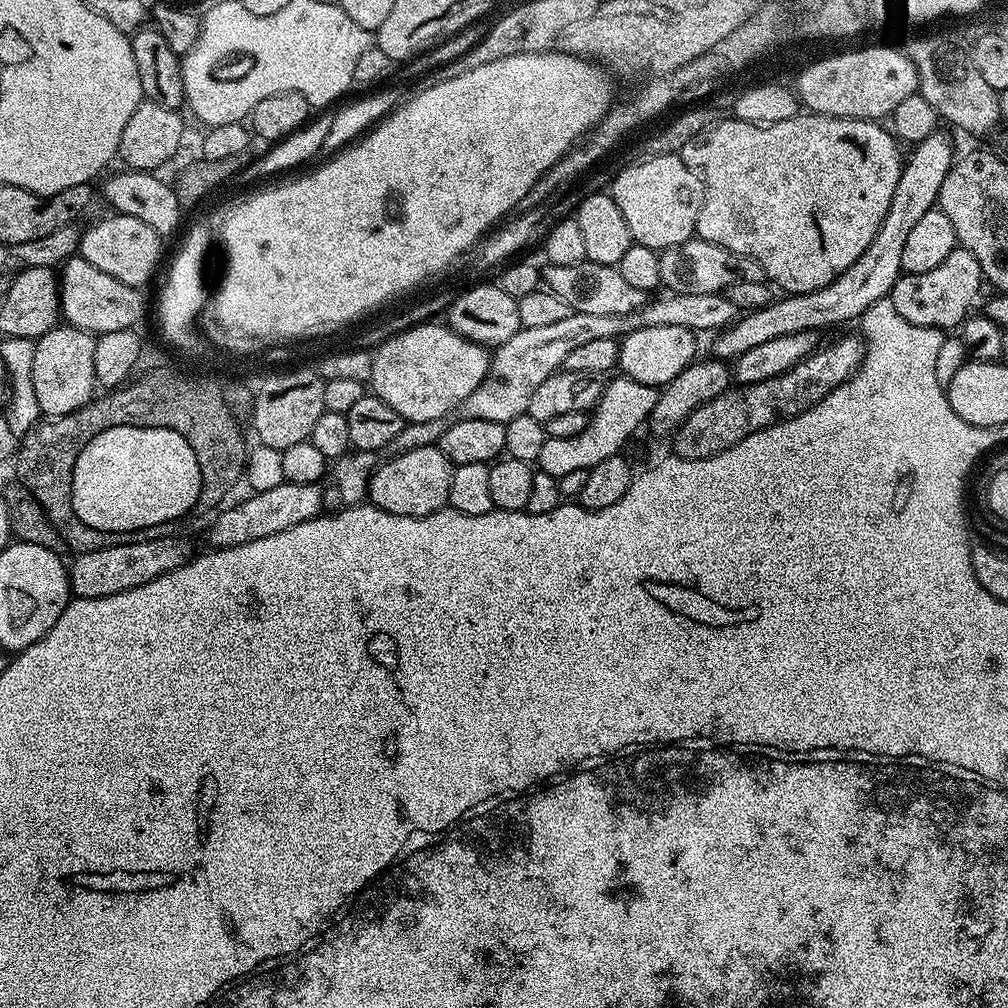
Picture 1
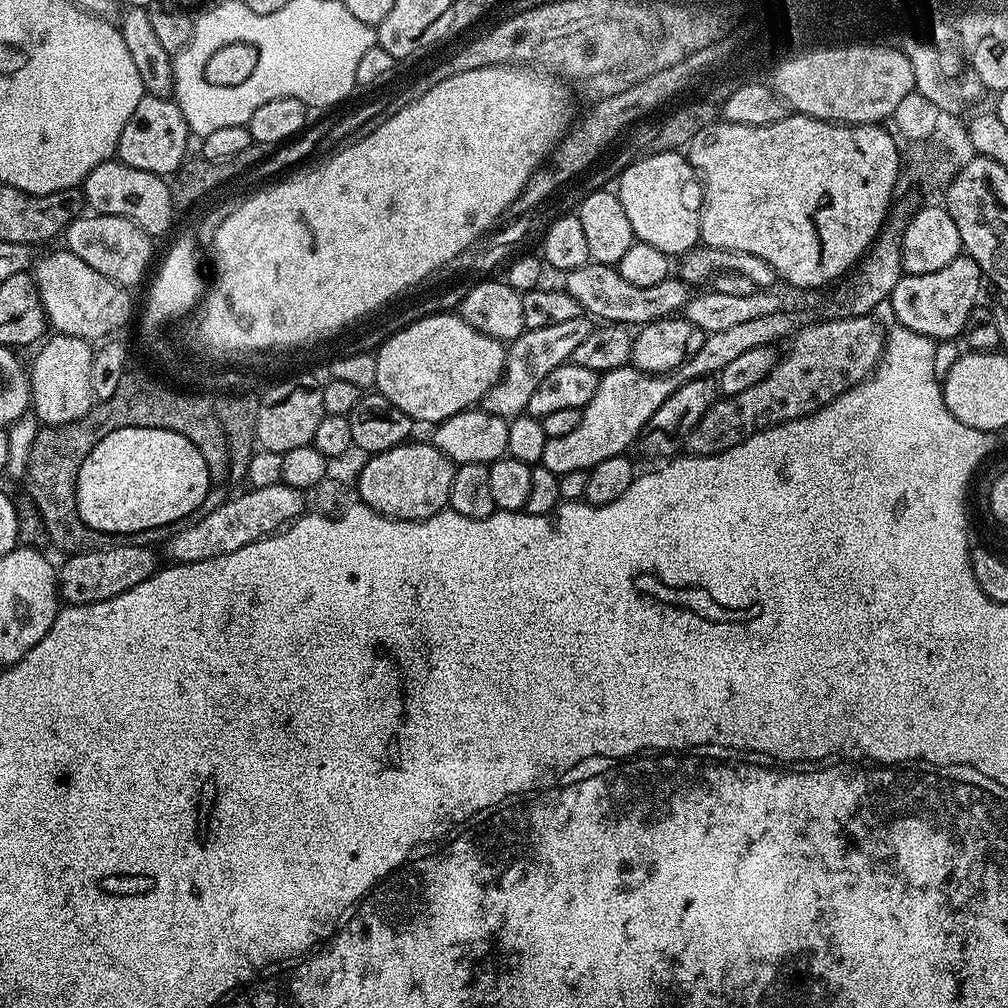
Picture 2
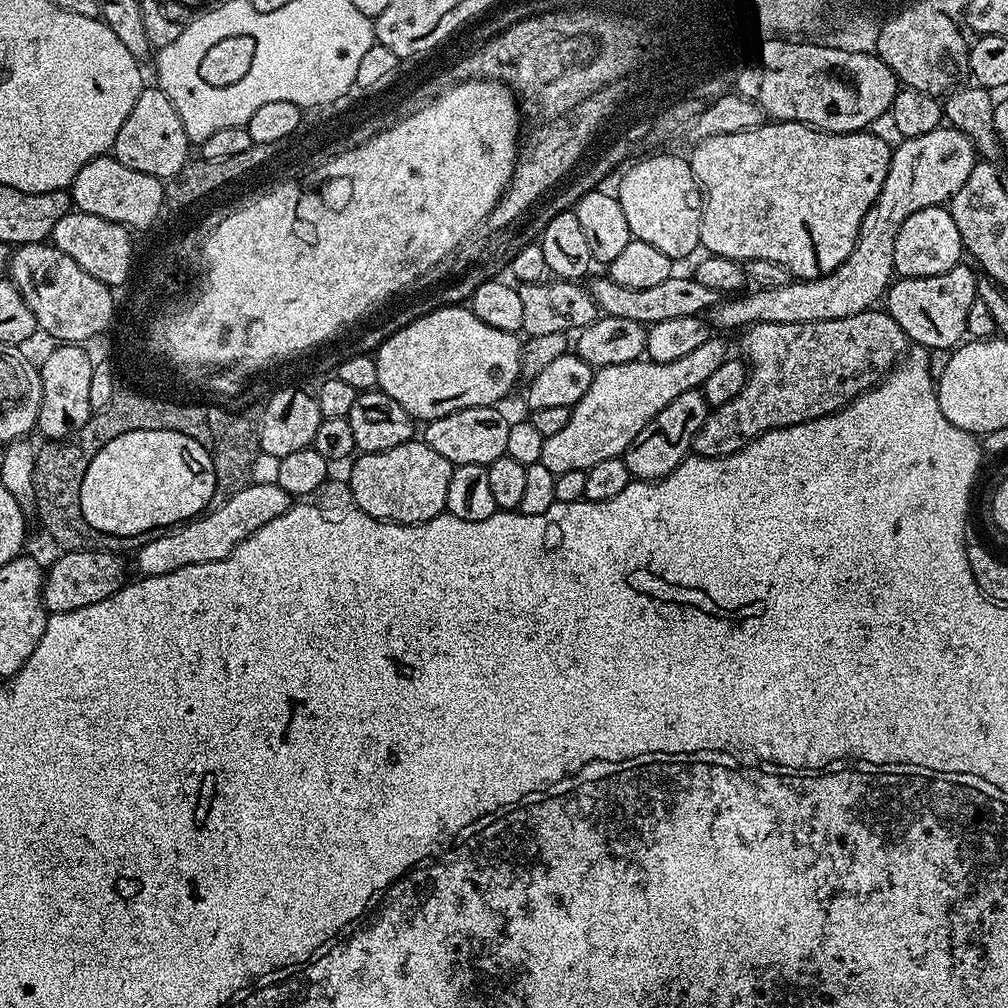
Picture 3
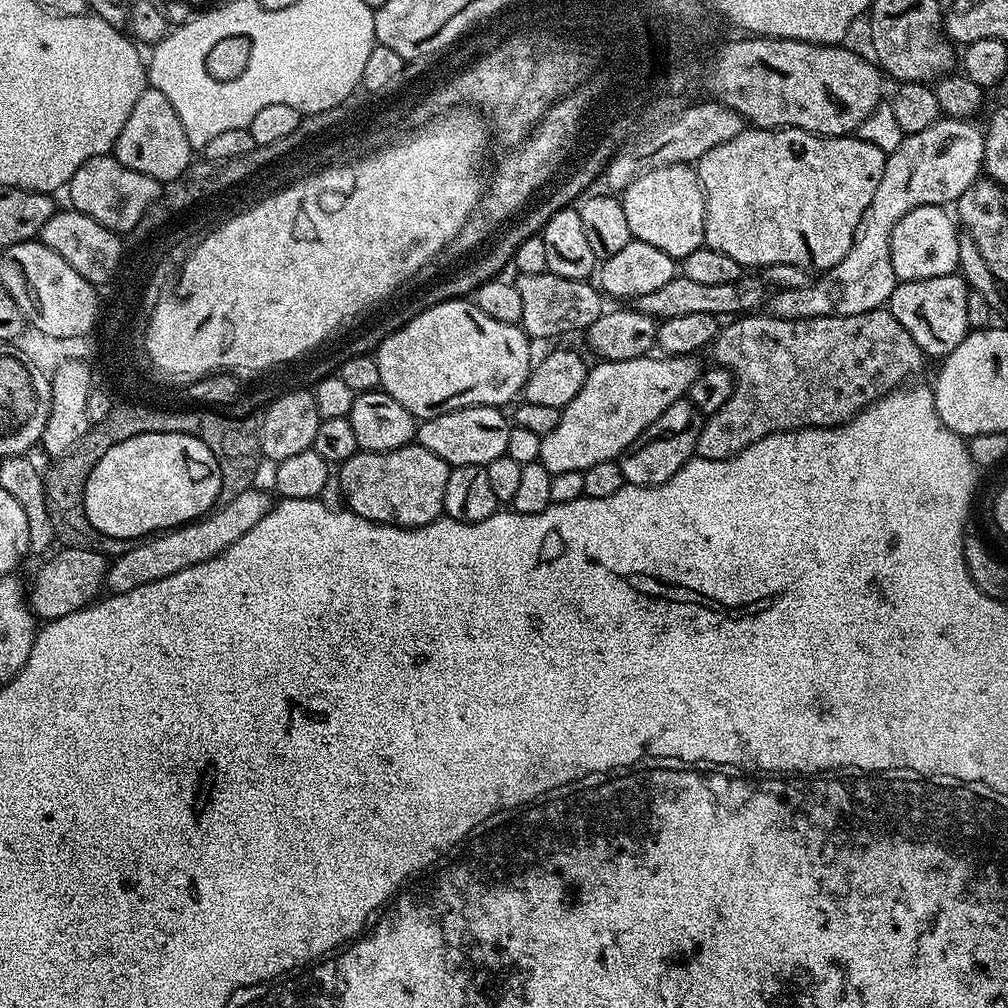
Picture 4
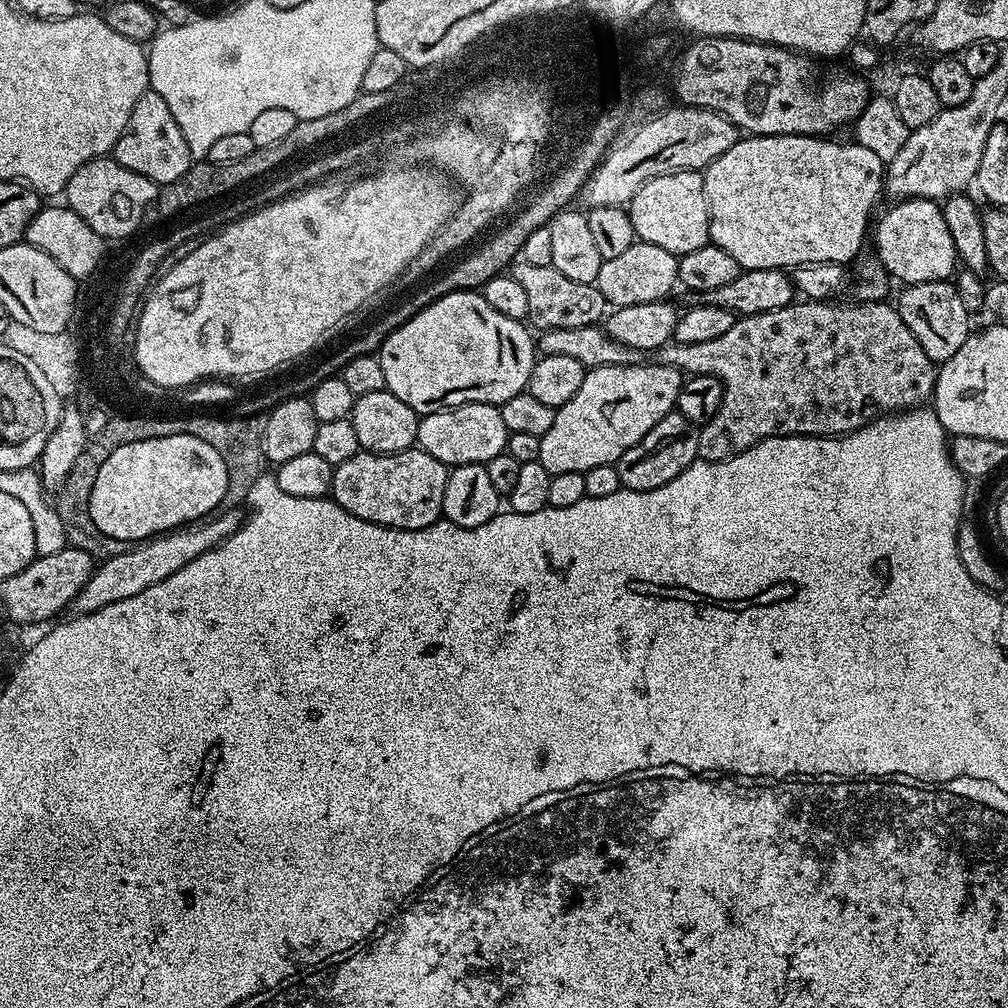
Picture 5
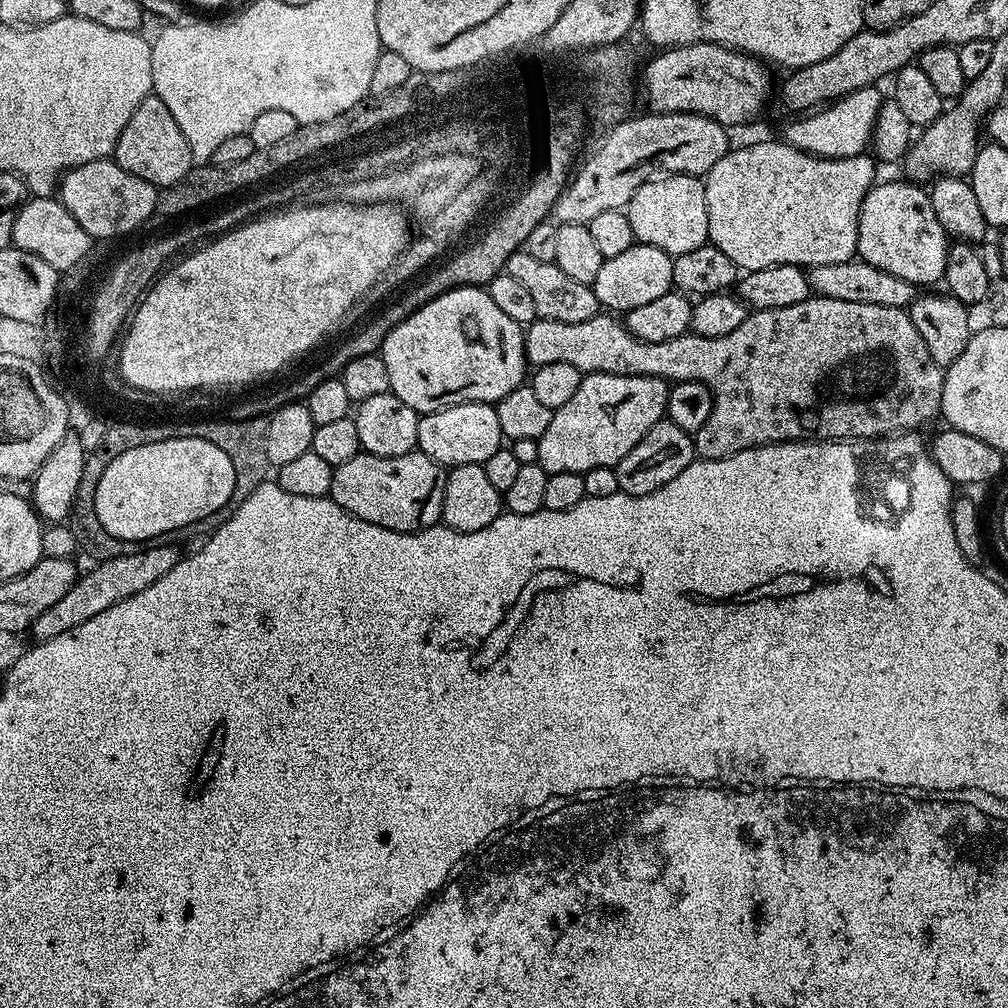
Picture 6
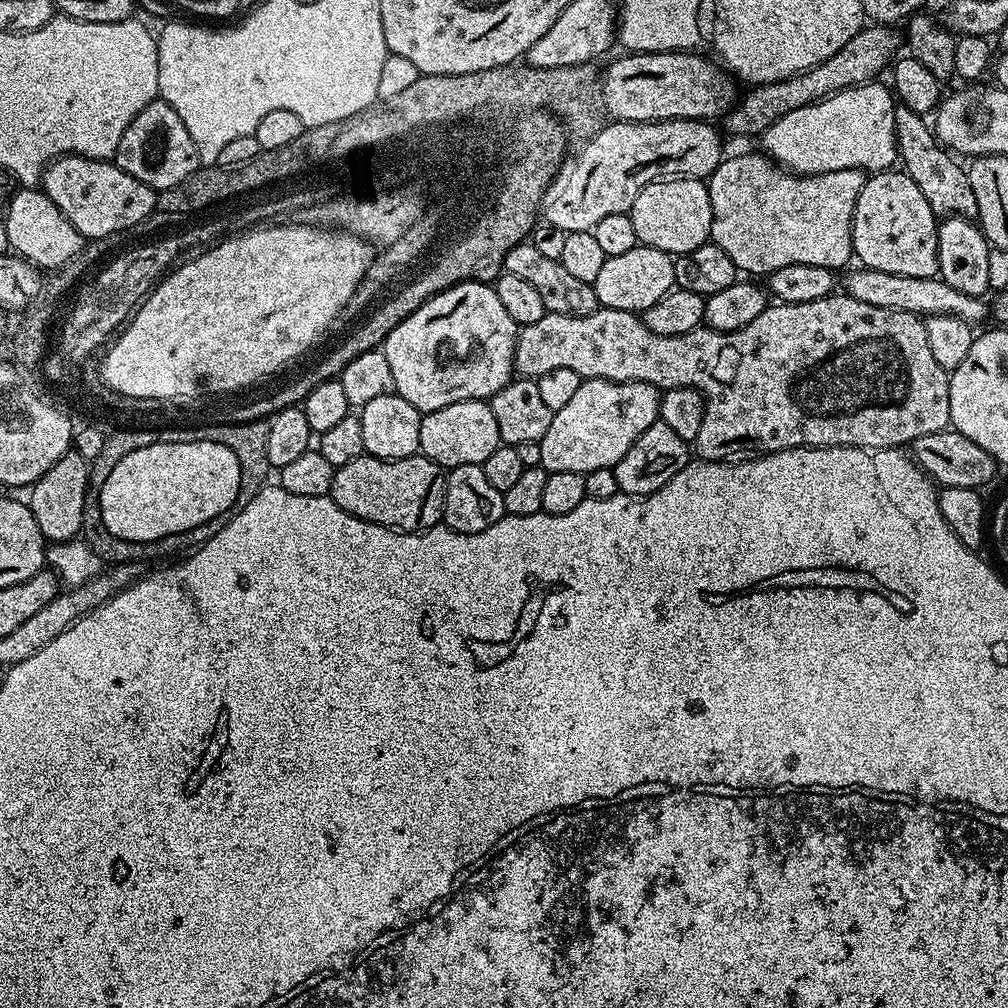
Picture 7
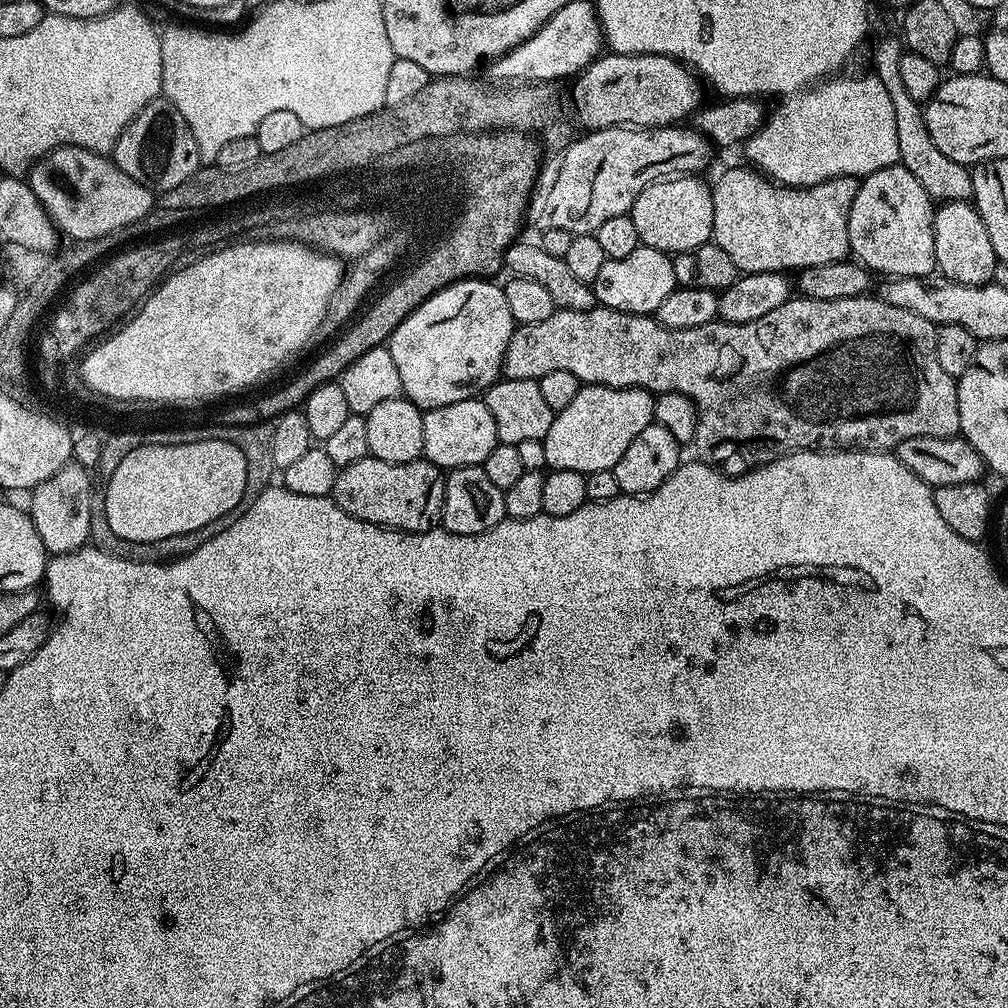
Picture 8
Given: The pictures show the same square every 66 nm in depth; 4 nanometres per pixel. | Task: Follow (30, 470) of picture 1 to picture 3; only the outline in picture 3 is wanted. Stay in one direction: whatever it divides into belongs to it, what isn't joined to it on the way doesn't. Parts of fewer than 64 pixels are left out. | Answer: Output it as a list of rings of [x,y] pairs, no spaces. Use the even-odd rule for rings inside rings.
[[[79,428],[73,436],[66,440],[48,442],[37,451],[36,465],[34,466],[34,494],[36,495],[35,515],[44,523],[46,531],[52,535],[56,544],[61,544],[61,549],[80,552],[81,550],[95,550],[97,552],[123,551],[122,545],[127,544],[125,536],[111,536],[105,532],[94,530],[90,522],[82,514],[80,505],[80,487],[82,478],[86,474],[86,466],[94,458],[95,452],[86,452],[82,442],[82,429]]]

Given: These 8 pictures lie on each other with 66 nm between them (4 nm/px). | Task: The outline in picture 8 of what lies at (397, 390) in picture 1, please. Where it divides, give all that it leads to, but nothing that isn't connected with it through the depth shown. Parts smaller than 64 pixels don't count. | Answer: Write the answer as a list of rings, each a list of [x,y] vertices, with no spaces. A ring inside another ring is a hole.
[[[488,278],[460,280],[434,294],[414,314],[394,330],[386,345],[394,366],[398,366],[398,378],[402,378],[401,391],[417,408],[427,410],[438,406],[450,406],[450,402],[471,400],[484,389],[496,383],[501,375],[500,367],[506,354],[506,346],[512,337],[514,321],[506,294],[499,283]]]

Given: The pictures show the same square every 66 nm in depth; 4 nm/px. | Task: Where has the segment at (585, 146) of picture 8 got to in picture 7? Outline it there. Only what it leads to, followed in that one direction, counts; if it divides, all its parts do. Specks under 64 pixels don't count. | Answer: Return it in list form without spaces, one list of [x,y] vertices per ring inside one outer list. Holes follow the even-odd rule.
[[[651,120],[645,124],[605,123],[598,135],[583,141],[581,148],[584,149],[573,160],[571,157],[561,164],[560,171],[550,182],[544,201],[540,204],[539,215],[543,223],[558,226],[558,230],[566,233],[590,232],[609,214],[631,213],[636,193],[655,180],[711,176],[712,171],[726,156],[726,151],[720,145],[721,133],[716,133],[712,127],[706,120]]]

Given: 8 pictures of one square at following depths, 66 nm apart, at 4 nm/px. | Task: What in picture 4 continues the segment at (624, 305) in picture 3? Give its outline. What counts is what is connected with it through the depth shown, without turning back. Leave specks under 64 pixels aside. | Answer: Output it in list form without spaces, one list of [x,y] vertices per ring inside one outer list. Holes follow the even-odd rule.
[[[677,274],[673,280],[666,282],[666,286],[661,286],[659,290],[654,290],[651,294],[642,294],[642,298],[638,298],[634,302],[634,306],[642,314],[650,314],[657,322],[679,318],[686,314],[710,314],[717,318],[739,318],[765,307],[766,292],[764,296],[764,290],[766,290],[766,284],[756,274],[742,274],[734,282],[715,286],[699,284]]]

